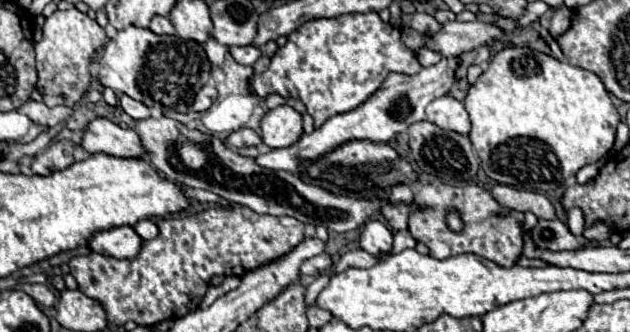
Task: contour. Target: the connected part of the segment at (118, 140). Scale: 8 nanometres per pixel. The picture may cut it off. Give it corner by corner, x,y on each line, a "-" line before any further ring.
95,117
87,123
83,129
81,147
91,155
107,153
115,157
145,157
139,135
133,129
121,129
105,117

